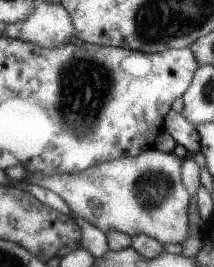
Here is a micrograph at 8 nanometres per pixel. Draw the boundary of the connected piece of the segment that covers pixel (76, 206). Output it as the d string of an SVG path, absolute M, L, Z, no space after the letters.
M154 147L145 150L137 157L122 157L87 168L84 172L55 175L29 173L24 182L58 193L70 205L72 216L85 218L104 232L120 231L131 237L148 235L162 244L179 244L188 238L188 232L190 232L188 206L190 206L191 192L184 184L182 173L183 159L178 158L174 153L165 153Z

